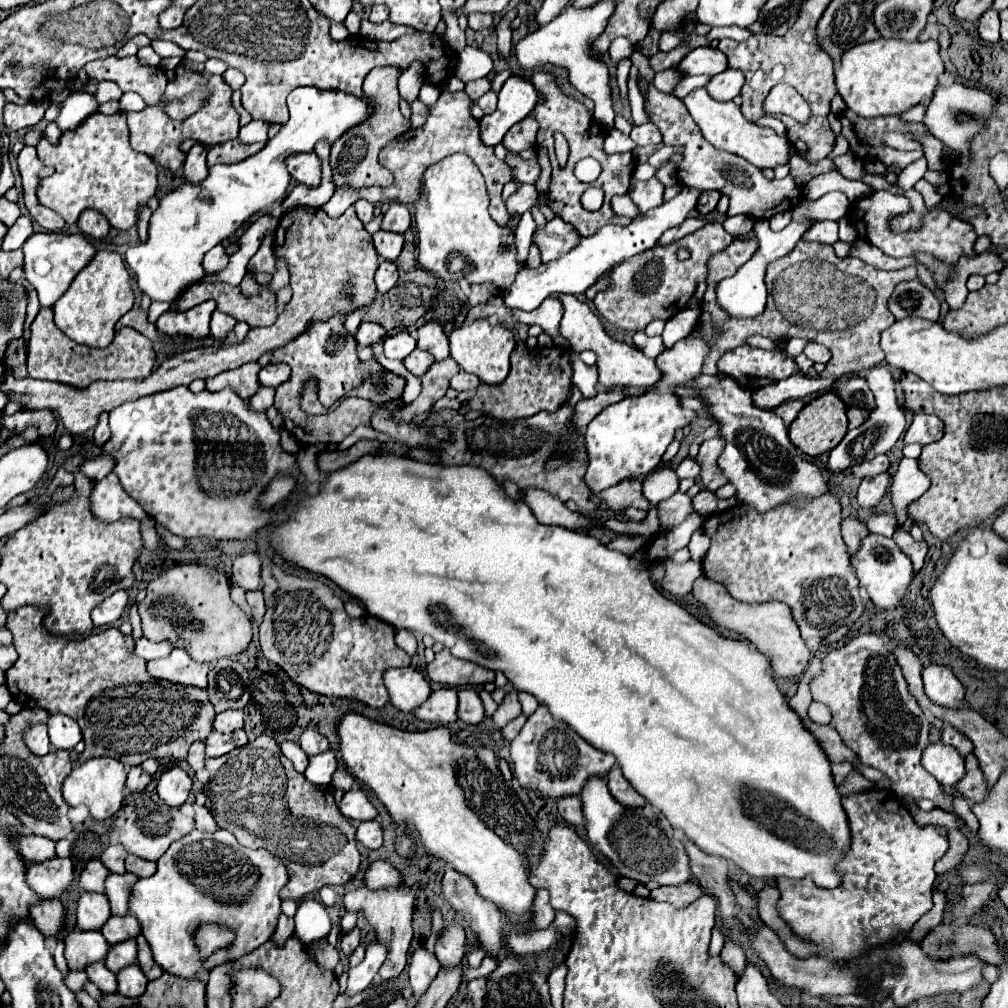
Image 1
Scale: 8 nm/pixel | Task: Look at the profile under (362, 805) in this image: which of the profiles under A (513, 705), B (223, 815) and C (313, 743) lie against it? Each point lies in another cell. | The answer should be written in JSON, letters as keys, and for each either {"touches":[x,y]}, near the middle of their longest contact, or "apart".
{"A":"apart","B":{"touches":[342,814]},"C":"apart"}

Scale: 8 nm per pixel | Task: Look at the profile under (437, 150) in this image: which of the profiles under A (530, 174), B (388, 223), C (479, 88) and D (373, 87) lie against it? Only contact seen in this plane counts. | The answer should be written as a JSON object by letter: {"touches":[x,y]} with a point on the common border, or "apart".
{"A":{"touches":[509,168]},"B":{"touches":[400,202]},"C":{"touches":[468,95]},"D":{"touches":[380,165]}}

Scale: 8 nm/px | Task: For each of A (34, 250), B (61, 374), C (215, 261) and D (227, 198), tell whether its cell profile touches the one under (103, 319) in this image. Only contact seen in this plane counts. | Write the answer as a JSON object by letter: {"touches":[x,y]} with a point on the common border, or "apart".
{"A":{"touches":[74,278]},"B":{"touches":[73,339]},"C":"apart","D":{"touches":[126,266]}}

